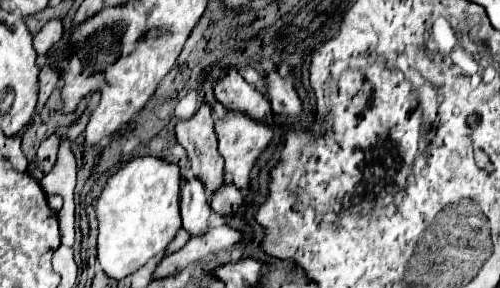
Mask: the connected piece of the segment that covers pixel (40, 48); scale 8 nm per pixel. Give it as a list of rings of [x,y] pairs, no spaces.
[[[56,17],[56,19],[50,19],[36,35],[34,35],[34,49],[38,51],[38,55],[44,55],[50,45],[62,37],[62,21]]]

